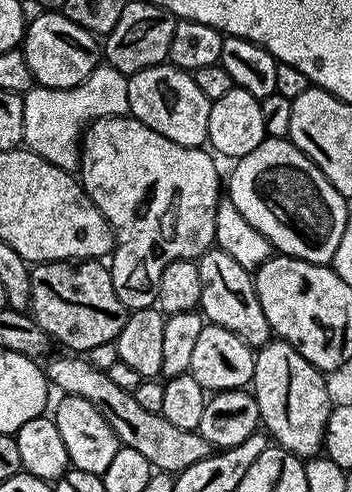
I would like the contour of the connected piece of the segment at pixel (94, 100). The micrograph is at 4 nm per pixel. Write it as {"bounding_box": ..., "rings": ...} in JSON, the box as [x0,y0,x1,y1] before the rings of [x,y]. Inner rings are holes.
{"bounding_box":[23,65,129,172],"rings":[[[98,65],[87,81],[71,89],[33,86],[27,93],[23,109],[24,146],[43,157],[43,161],[51,161],[51,165],[76,172],[81,166],[81,144],[86,127],[96,119],[129,115],[128,84],[128,78],[119,69]]]}

